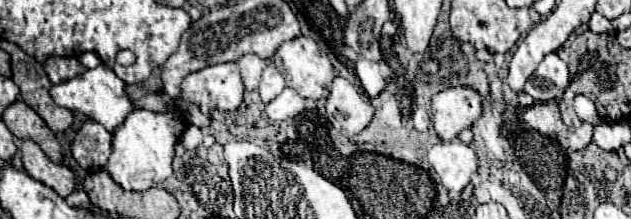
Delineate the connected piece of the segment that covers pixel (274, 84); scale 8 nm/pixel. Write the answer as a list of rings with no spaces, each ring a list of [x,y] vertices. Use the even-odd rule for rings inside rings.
[[[268,64],[266,70],[262,72],[262,82],[260,82],[260,98],[268,104],[270,100],[274,100],[282,90],[286,88],[286,82],[282,78],[282,74],[278,72],[278,68],[274,64]]]

